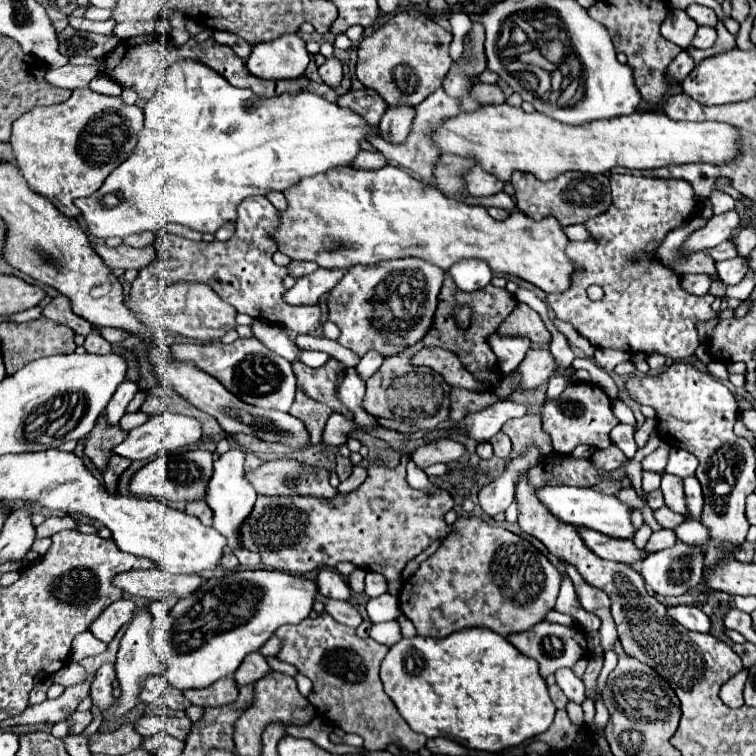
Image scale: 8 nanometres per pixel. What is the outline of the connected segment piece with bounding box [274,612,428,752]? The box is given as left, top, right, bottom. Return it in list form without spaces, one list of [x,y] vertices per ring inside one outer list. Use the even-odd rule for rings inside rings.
[[[326,612],[316,618],[306,618],[300,624],[278,628],[274,636],[282,640],[276,658],[296,666],[300,674],[312,680],[314,686],[308,694],[310,704],[344,732],[360,734],[366,750],[384,750],[388,744],[398,744],[418,752],[426,744],[428,738],[414,732],[404,718],[400,718],[394,702],[382,690],[378,668],[388,654],[388,646],[372,638],[356,636],[354,628],[336,622]]]

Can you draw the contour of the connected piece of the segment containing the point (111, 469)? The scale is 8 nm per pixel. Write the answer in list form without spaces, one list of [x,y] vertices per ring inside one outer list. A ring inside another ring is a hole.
[[[114,452],[110,454],[110,460],[102,472],[102,478],[104,478],[104,484],[108,486],[108,490],[116,490],[116,482],[118,482],[118,476],[120,472],[124,472],[126,468],[130,466],[130,460],[128,458],[122,458],[122,456],[116,456]]]

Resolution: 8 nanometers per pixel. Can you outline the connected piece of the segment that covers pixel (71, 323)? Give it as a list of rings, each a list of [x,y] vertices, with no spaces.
[[[56,296],[42,312],[46,318],[68,326],[70,330],[74,330],[74,334],[82,334],[86,336],[90,330],[90,322],[86,322],[84,318],[80,318],[78,314],[72,312],[70,308],[70,300],[66,296]]]

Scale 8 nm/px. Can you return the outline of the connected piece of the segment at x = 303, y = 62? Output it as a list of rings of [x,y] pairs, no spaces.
[[[294,32],[256,44],[246,60],[246,66],[258,78],[284,80],[302,76],[308,62],[310,54],[306,50],[306,42]]]

